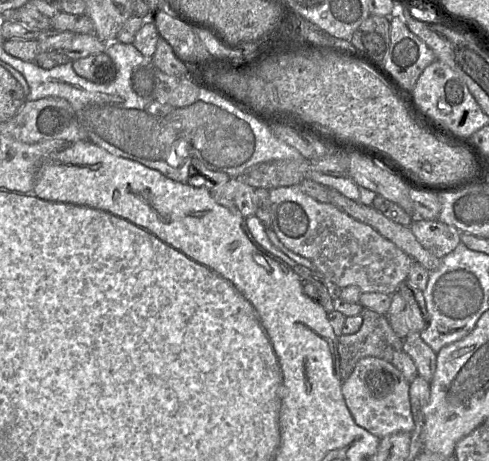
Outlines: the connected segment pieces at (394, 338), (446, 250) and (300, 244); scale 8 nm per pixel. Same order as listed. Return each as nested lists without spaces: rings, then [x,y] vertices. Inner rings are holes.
[[[364,307],[360,315],[360,329],[354,334],[338,337],[343,381],[349,378],[360,359],[376,357],[391,362],[394,354],[402,351],[404,347],[404,340],[393,331],[385,315]]]
[[[412,221],[410,230],[418,242],[437,258],[451,253],[461,242],[461,232],[452,225],[439,221]]]
[[[299,185],[270,189],[269,198],[271,227],[279,240],[292,252],[310,260],[324,277],[338,287],[353,285],[359,287],[362,293],[377,292],[392,296],[399,284],[408,280],[411,266],[416,261],[371,226],[350,217],[330,203],[315,200],[305,194]]]

